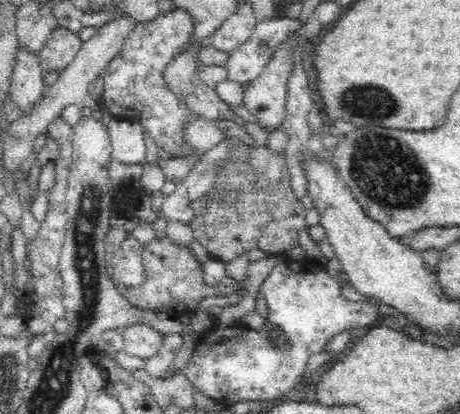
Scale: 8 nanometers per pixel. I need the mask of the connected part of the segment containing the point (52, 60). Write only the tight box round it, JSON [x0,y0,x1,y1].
[38,26,81,73]

